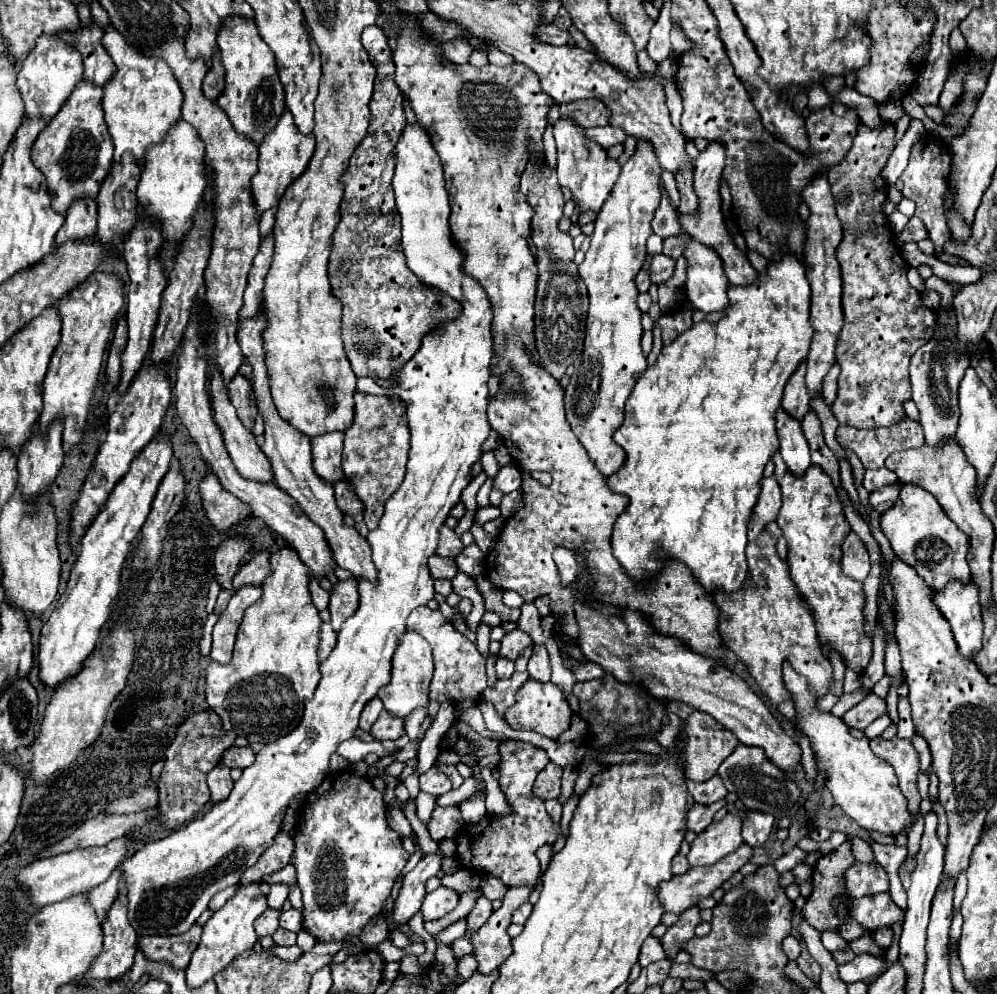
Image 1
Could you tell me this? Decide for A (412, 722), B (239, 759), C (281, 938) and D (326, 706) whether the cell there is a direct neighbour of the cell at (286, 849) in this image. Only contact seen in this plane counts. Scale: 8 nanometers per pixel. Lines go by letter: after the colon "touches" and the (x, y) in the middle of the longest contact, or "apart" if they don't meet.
A: apart
B: apart
C: apart
D: touches (260, 855)

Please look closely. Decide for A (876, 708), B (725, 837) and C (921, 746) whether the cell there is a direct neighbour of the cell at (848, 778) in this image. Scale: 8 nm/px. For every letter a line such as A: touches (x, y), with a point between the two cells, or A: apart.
A: touches (844, 722)
B: apart
C: apart

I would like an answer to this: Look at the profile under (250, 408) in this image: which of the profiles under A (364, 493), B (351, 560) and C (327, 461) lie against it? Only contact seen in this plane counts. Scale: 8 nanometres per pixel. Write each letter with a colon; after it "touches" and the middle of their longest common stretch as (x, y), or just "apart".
A: apart
B: touches (255, 398)
C: apart

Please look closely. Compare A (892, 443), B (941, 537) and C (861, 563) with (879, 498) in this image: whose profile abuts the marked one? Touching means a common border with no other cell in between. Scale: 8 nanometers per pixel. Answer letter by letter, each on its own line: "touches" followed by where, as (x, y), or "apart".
A: touches (883, 485)
B: touches (895, 501)
C: apart

